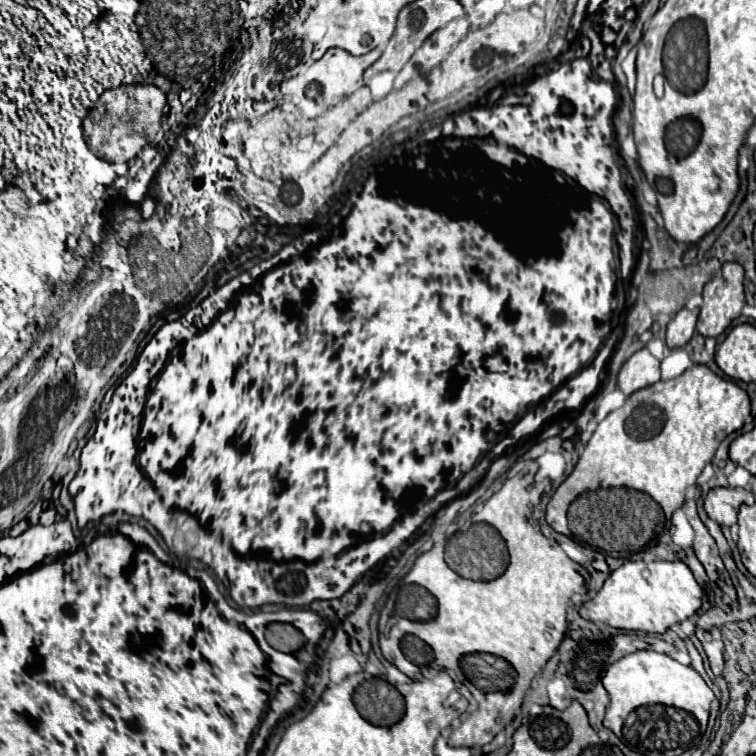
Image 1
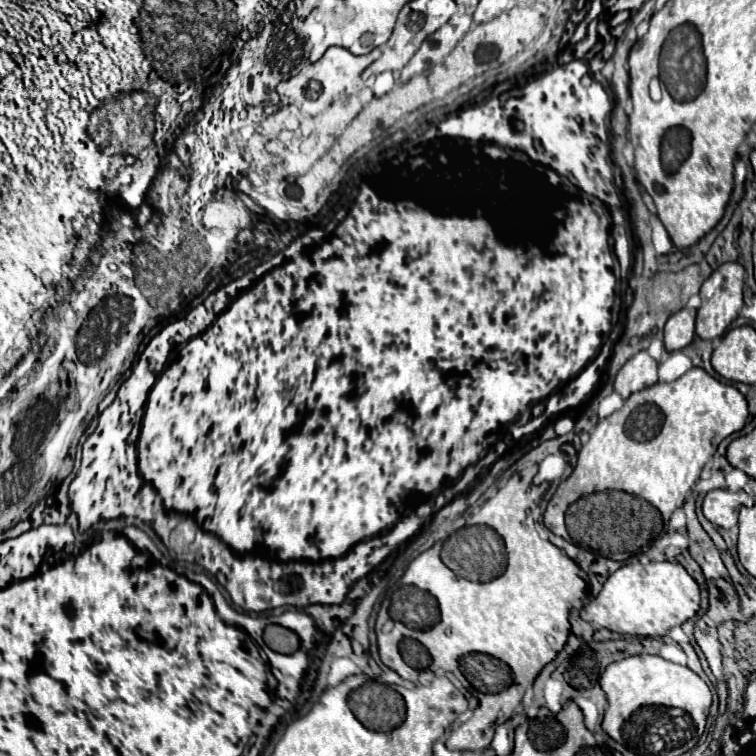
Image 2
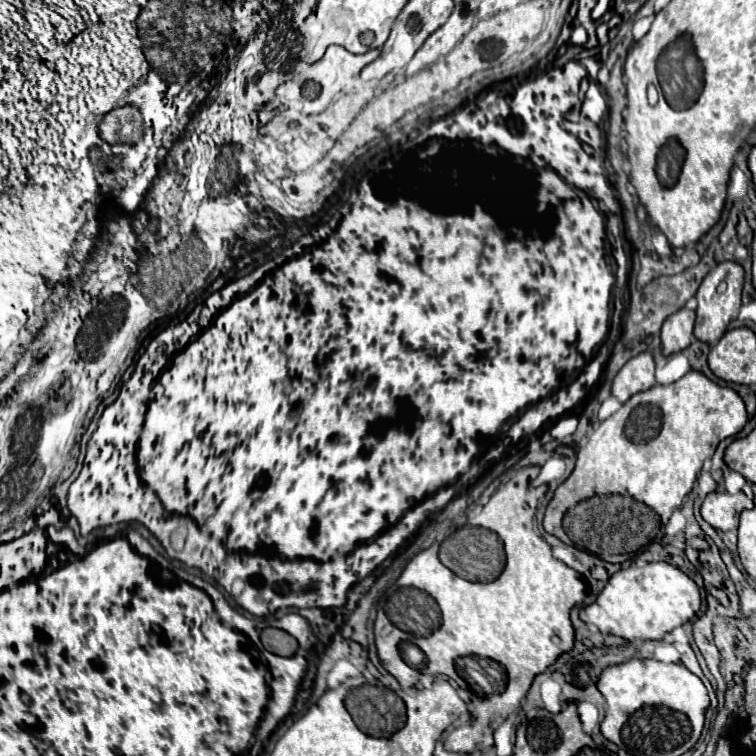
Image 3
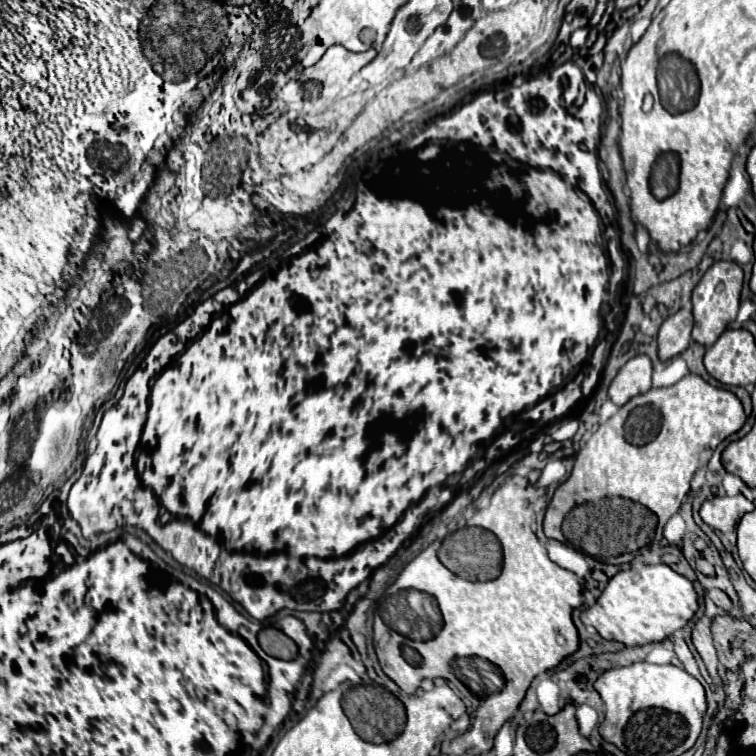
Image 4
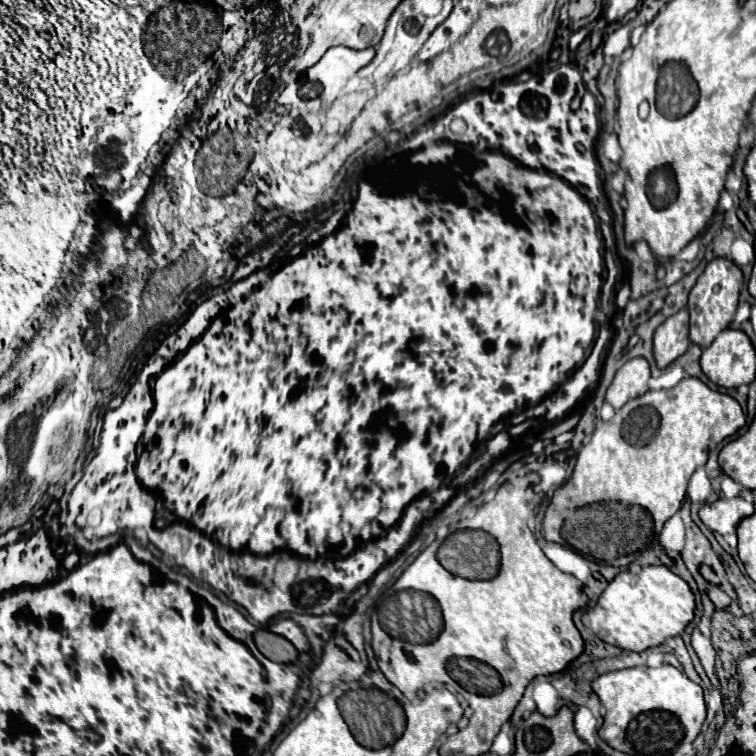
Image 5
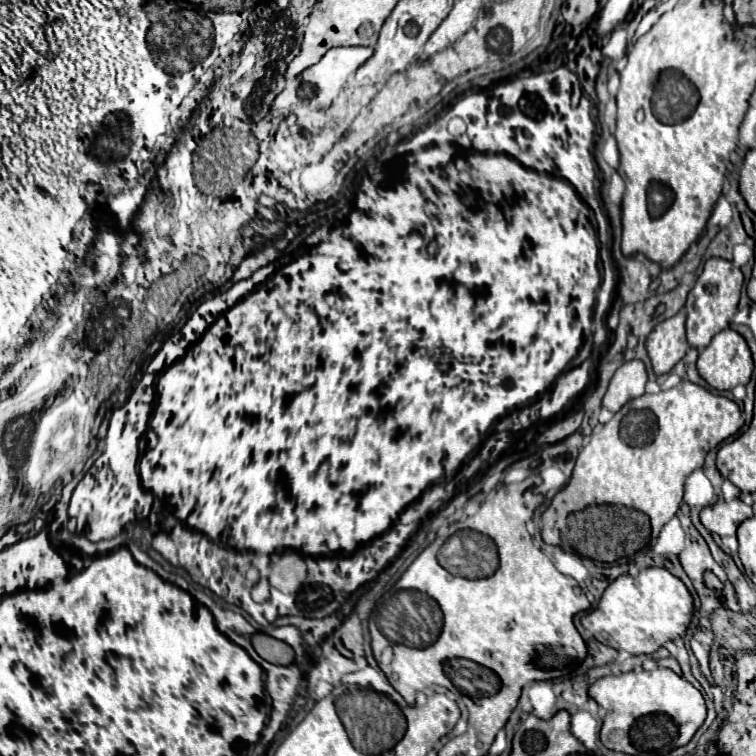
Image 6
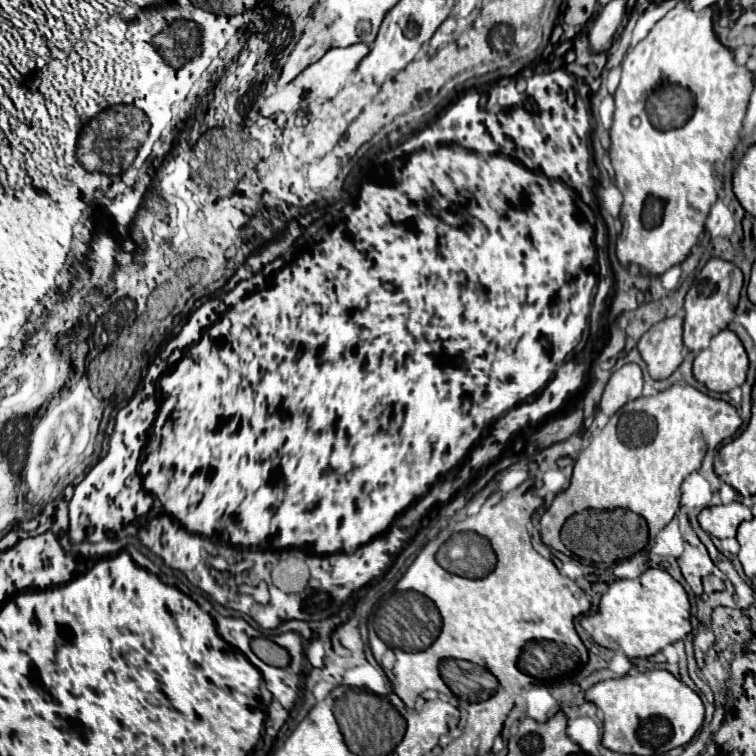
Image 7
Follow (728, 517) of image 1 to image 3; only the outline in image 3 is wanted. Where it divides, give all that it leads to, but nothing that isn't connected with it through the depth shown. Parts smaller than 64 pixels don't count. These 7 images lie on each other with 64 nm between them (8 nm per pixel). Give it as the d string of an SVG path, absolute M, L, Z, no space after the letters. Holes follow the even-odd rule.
M710 492L702 502L702 518L712 528L726 532L738 526L740 512L746 508L754 508L754 502L744 492Z

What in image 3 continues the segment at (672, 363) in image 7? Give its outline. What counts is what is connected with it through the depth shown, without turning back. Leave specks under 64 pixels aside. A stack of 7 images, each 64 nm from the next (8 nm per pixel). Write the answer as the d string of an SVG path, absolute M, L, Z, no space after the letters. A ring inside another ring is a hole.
M682 308L666 318L662 326L662 354L670 356L690 346L694 330L694 310Z

